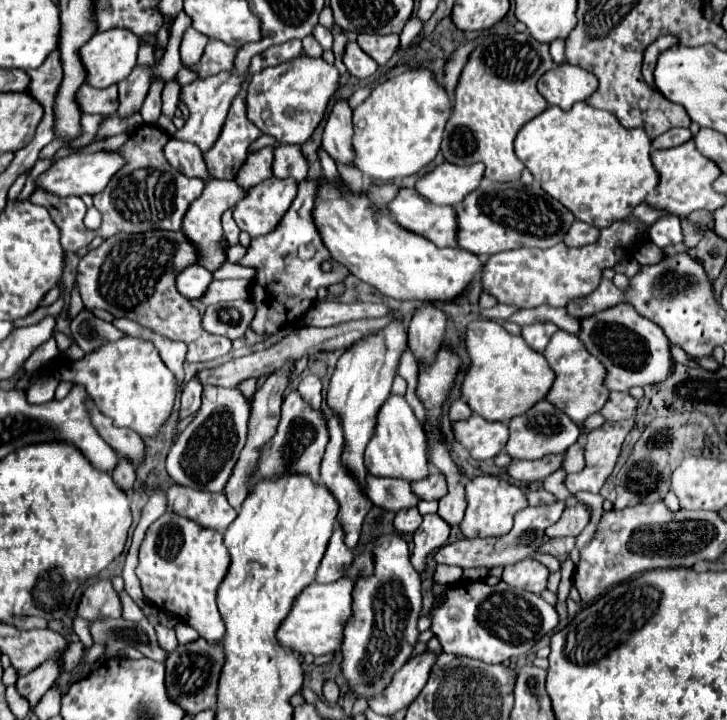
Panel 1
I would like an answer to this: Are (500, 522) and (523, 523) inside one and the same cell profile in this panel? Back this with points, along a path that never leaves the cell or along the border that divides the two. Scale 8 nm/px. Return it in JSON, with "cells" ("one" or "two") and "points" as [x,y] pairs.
{"cells":"two","points":[[463,537],[472,539],[477,537],[491,538],[504,536],[513,528],[515,515],[529,505]]}

